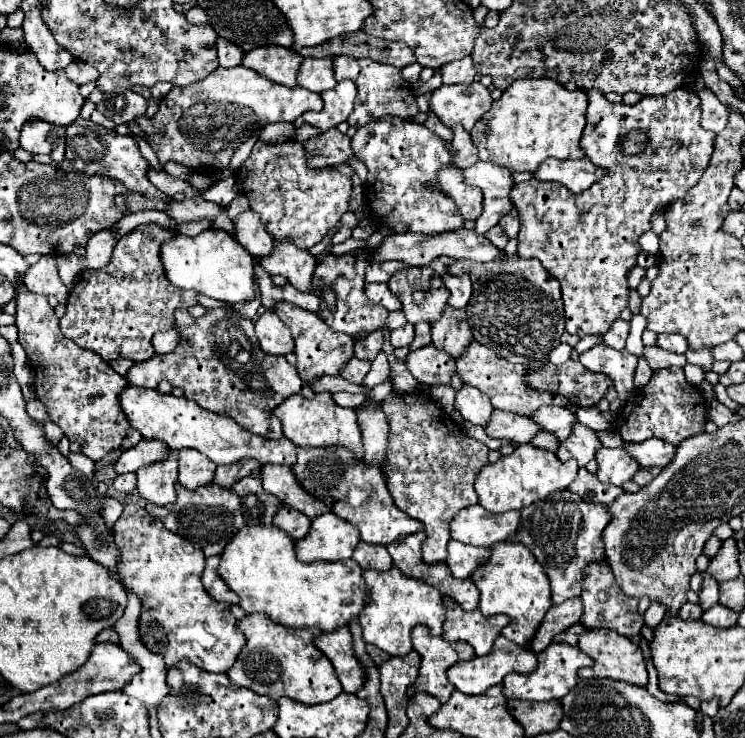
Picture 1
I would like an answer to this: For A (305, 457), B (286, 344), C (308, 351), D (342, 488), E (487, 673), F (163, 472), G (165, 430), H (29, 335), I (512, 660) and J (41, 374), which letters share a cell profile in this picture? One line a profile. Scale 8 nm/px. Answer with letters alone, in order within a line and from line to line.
A D
B
C
E I
F
G
H J

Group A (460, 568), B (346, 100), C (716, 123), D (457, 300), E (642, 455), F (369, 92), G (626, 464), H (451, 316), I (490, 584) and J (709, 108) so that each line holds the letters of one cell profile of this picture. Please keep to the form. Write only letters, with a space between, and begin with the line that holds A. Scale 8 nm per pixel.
A
B
C J
D
E
F
G
H
I

